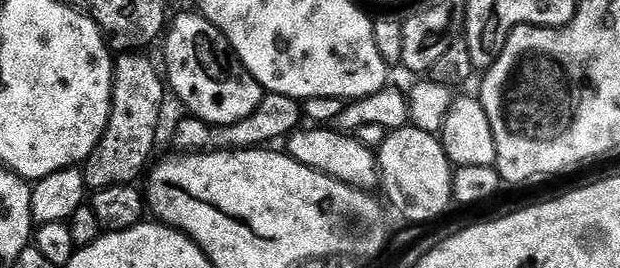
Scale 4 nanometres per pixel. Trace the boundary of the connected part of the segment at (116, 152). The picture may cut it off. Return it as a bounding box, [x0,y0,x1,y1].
[81,53,165,192]

